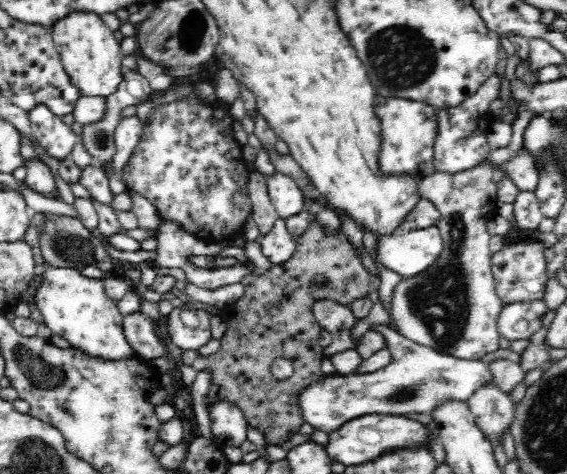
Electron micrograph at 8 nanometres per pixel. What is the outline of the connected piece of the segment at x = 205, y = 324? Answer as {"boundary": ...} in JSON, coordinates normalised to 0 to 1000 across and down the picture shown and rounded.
{"boundary":[[[325,646],[309,648],[295,667],[296,705],[309,730],[319,738],[346,738],[354,730],[362,730],[369,717],[376,713],[369,675],[374,669],[365,656],[346,654],[353,681],[346,692],[337,692],[323,681],[319,675],[319,658]]]}

